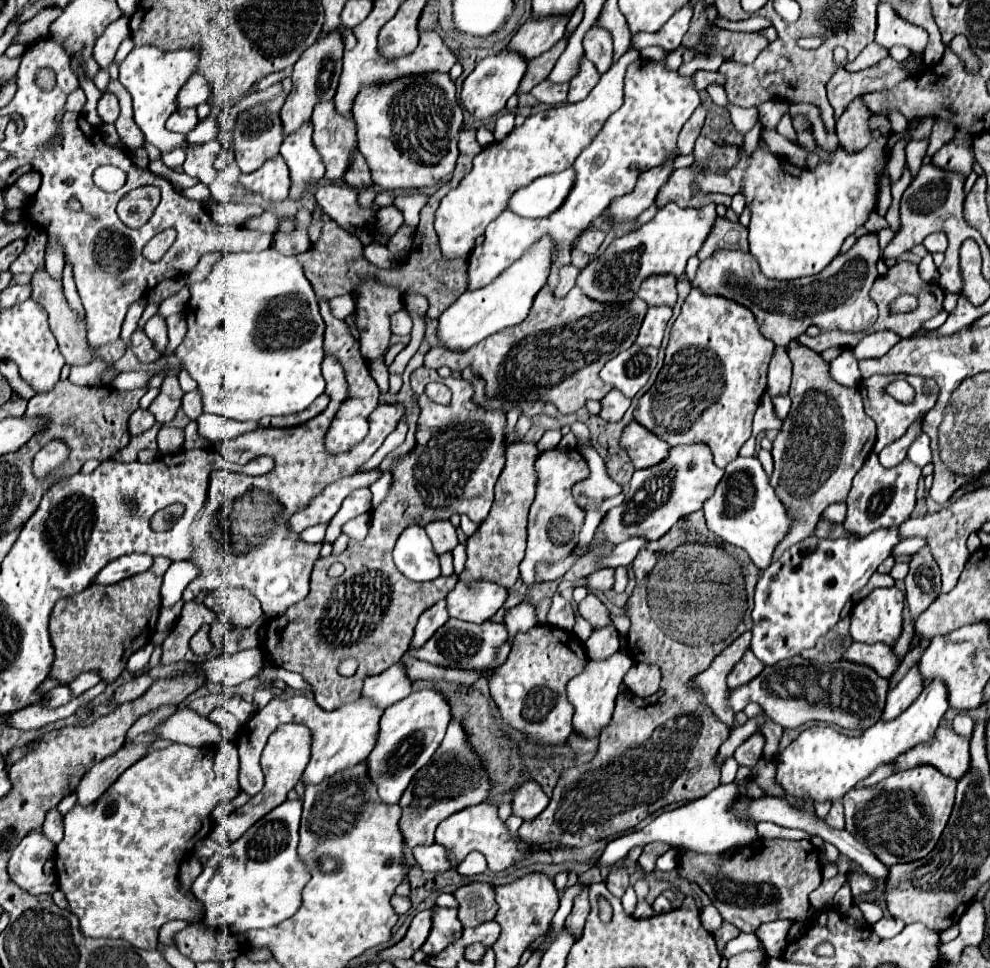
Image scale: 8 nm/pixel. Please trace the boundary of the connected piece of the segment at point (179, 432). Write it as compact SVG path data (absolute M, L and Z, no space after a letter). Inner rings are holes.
M163 425L157 441L159 441L159 453L175 453L183 445L185 433L183 433L183 429Z

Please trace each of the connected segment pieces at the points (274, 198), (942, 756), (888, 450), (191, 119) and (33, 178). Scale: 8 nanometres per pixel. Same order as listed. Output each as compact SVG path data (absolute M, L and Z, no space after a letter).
M281 155L269 159L255 173L241 175L241 183L249 185L269 203L281 203L289 195L289 171Z
M939 727L931 743L913 747L911 751L899 755L899 761L895 761L897 771L917 767L919 763L931 763L933 767L939 767L939 771L943 771L947 777L961 779L971 769L969 743L959 739L953 729Z
M923 415L907 429L907 433L905 433L901 439L897 439L897 441L891 443L891 445L887 445L887 447L879 453L879 463L881 463L883 467L897 467L897 465L907 457L909 445L921 435L921 423L923 423Z
M179 109L167 119L165 127L173 133L189 133L195 129L197 123L199 123L199 117L197 117L195 109Z
M29 171L29 173L21 175L21 177L15 181L15 185L17 185L27 197L35 195L35 191L39 189L39 183L41 183L41 175L39 175L37 171Z

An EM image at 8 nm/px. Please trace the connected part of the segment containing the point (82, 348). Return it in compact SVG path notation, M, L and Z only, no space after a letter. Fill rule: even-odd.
M39 271L39 275L33 275L31 279L31 299L35 299L47 313L49 313L49 325L51 331L59 343L59 349L63 353L63 357L67 359L69 365L83 365L89 363L93 357L93 347L87 343L85 339L85 321L79 319L67 305L65 297L63 297L63 285L59 281L53 281L47 271Z

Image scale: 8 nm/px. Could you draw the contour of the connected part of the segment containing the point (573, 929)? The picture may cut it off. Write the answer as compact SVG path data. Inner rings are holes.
M587 889L583 895L579 895L579 899L575 899L575 907L571 911L571 915L567 917L567 923L565 923L565 929L577 939L581 933L583 933L583 925L585 925L585 919L589 915L589 899L587 899Z

